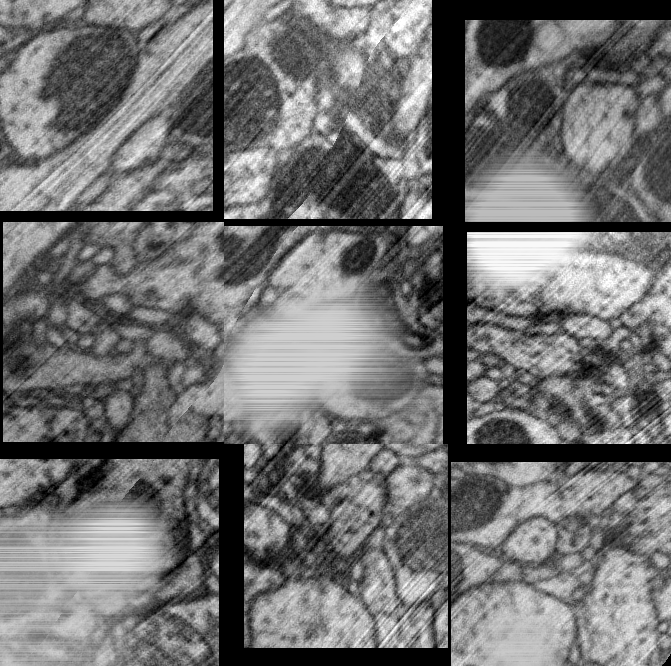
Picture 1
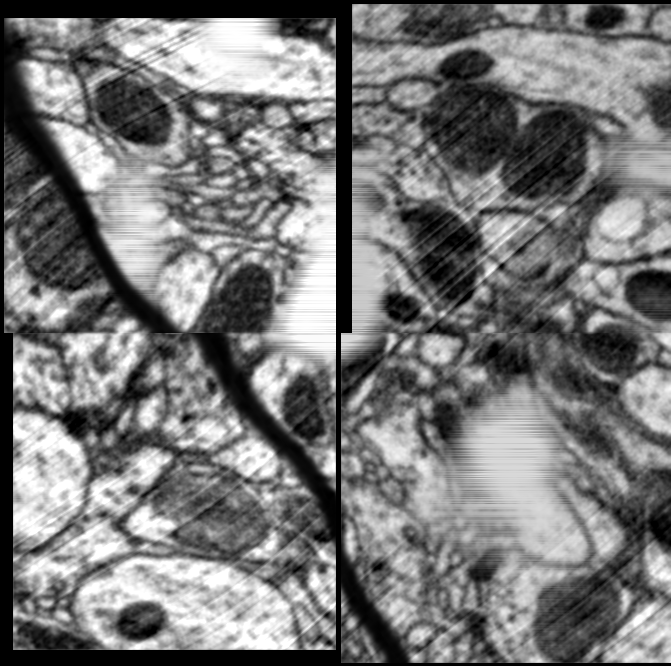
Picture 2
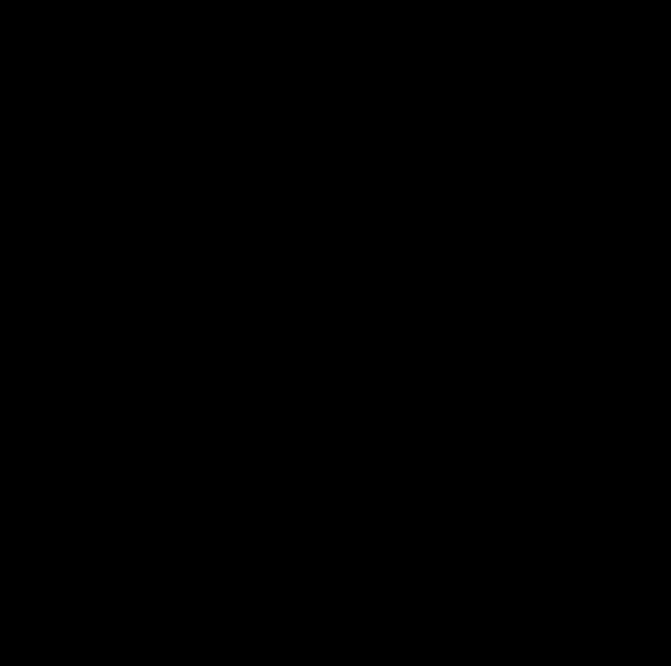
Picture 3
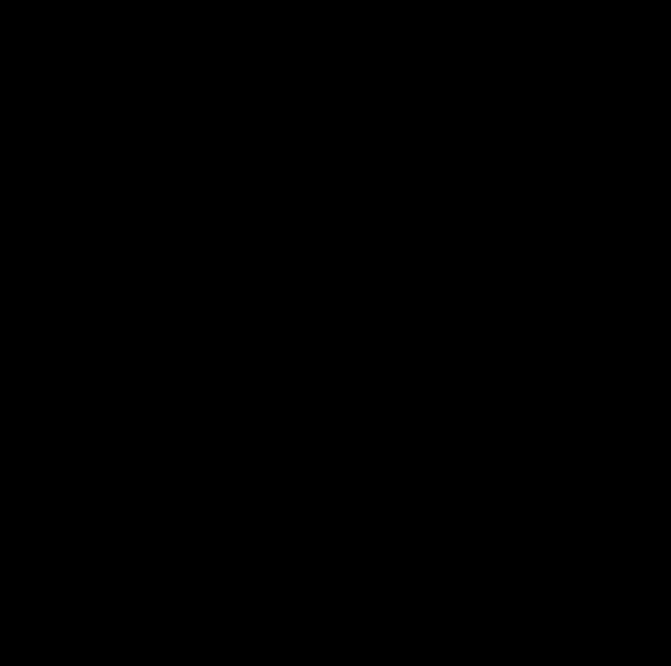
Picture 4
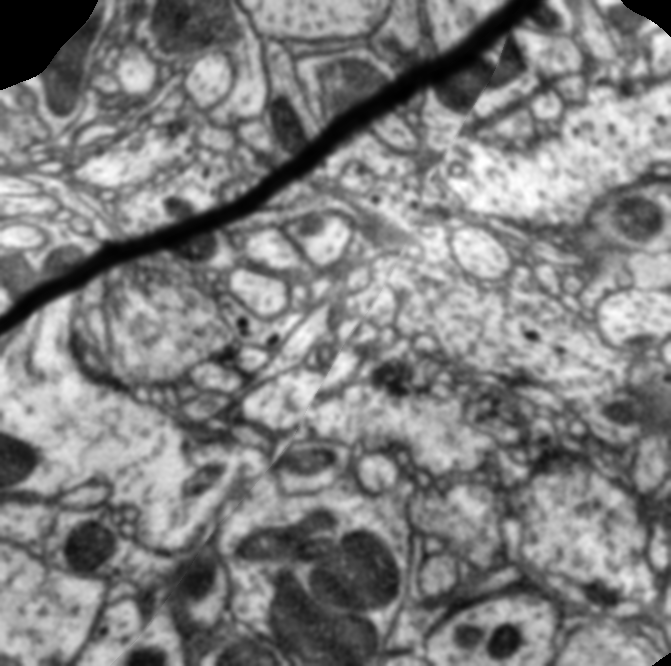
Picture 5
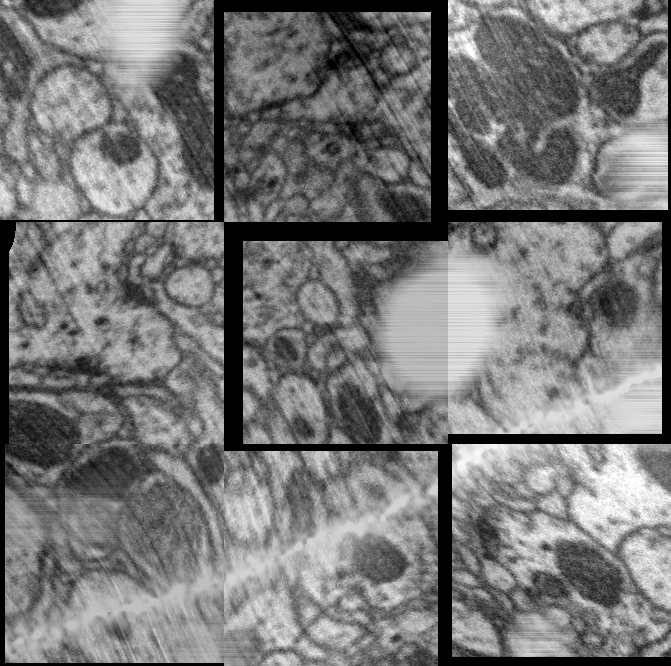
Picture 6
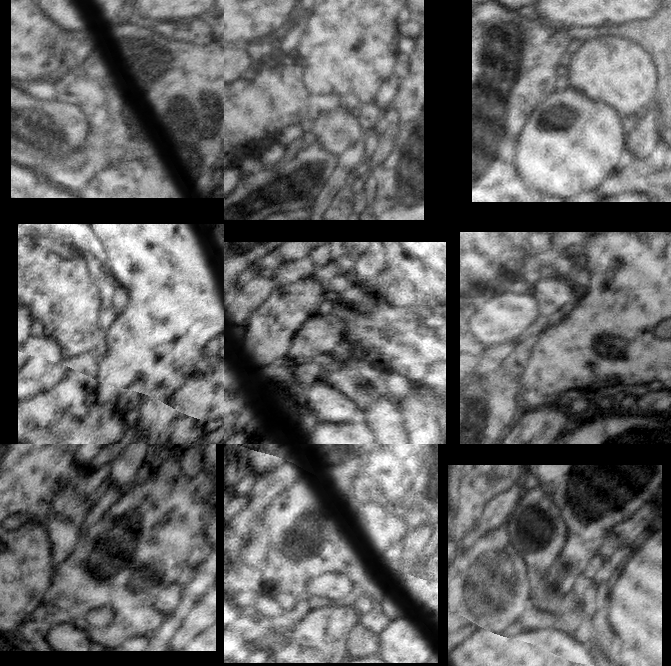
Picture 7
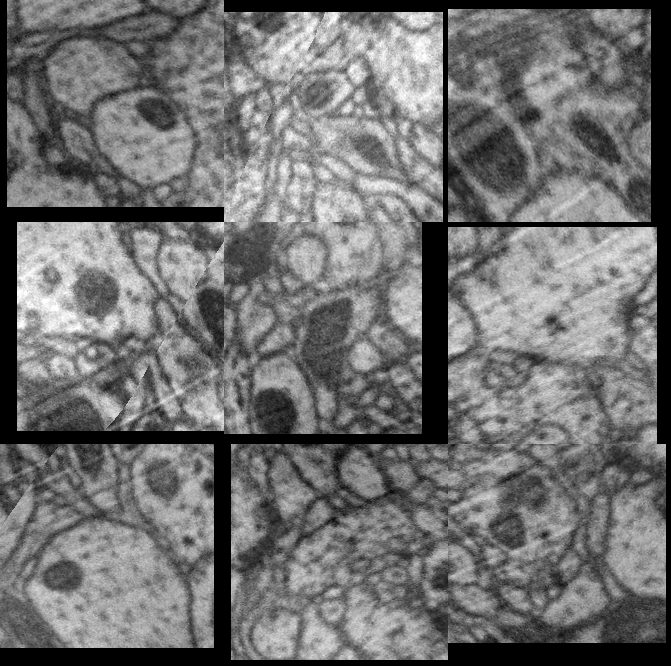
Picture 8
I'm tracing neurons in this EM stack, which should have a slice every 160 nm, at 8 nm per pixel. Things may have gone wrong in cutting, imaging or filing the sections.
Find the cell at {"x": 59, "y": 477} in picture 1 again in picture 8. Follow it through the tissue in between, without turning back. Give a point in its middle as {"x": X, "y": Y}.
{"x": 144, "y": 136}

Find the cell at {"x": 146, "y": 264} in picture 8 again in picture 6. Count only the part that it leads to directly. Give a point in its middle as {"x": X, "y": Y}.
{"x": 153, "y": 266}

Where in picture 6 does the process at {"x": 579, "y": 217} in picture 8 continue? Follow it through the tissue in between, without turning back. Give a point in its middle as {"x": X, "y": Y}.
{"x": 642, "y": 468}

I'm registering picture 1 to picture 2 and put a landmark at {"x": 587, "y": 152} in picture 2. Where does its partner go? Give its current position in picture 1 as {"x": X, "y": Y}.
{"x": 317, "y": 15}

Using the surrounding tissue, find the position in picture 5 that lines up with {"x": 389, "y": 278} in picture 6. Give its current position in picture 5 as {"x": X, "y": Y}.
{"x": 338, "y": 374}

